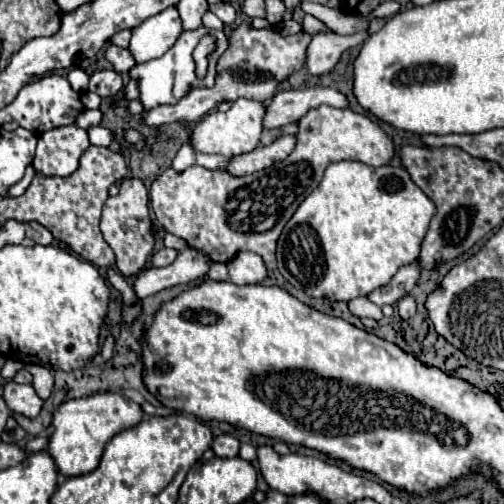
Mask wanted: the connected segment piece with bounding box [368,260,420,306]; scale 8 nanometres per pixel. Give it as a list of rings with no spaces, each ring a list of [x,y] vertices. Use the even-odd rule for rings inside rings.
[[[414,260],[408,266],[402,266],[386,286],[380,286],[374,292],[370,292],[368,298],[378,306],[396,304],[414,288],[418,278],[420,278],[420,260]]]

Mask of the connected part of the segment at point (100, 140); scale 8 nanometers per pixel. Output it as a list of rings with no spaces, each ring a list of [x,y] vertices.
[[[94,126],[94,128],[88,128],[88,138],[90,138],[90,144],[94,146],[110,146],[112,144],[112,132],[102,128],[102,126]]]

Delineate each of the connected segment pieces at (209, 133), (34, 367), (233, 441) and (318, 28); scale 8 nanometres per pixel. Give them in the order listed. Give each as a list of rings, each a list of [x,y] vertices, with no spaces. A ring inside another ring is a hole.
[[[238,98],[232,108],[228,112],[218,112],[212,110],[208,116],[204,116],[194,132],[192,132],[192,146],[198,152],[204,154],[220,154],[220,156],[238,156],[238,154],[246,154],[252,152],[254,148],[260,146],[260,136],[262,136],[262,118],[266,114],[266,104],[264,102],[256,102],[256,100],[246,100],[246,98]]]
[[[27,364],[25,368],[32,374],[32,385],[42,400],[46,400],[52,392],[52,386],[54,386],[54,376],[50,370],[42,368],[38,364]]]
[[[220,434],[220,436],[214,438],[212,450],[214,450],[216,456],[220,456],[220,458],[234,458],[234,456],[238,456],[240,442],[238,442],[238,438],[234,438],[232,434]]]
[[[304,16],[304,20],[302,20],[302,28],[304,28],[304,32],[308,32],[308,34],[318,34],[318,32],[326,32],[328,28],[320,22],[320,20],[316,20],[314,16]]]

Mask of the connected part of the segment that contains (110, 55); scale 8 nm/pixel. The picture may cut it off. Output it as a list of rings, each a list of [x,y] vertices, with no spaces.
[[[118,46],[106,48],[106,60],[112,64],[118,73],[128,72],[136,64],[131,53],[126,48],[118,48]]]

